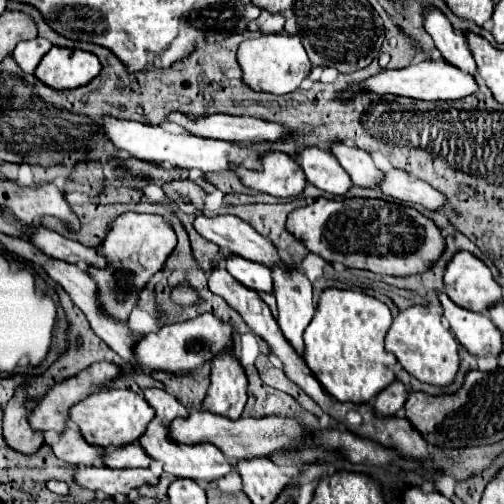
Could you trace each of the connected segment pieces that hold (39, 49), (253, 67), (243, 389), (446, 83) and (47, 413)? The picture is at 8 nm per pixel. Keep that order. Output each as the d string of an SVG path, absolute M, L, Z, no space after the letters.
M33 38L33 40L25 40L21 44L17 44L17 48L13 50L13 58L17 60L17 64L25 70L25 72L33 72L37 68L37 64L41 62L41 58L51 50L51 42L47 38Z
M263 34L253 40L245 40L239 46L237 54L239 66L243 68L243 80L253 90L263 90L271 94L289 94L295 92L301 82L309 76L313 64L301 44L301 40L293 34Z
M225 348L211 362L211 386L203 408L237 420L247 402L247 374L233 348Z
M429 58L429 60L409 64L401 70L385 70L381 74L375 74L353 90L369 90L377 94L397 94L397 96L409 96L409 98L421 98L421 100L455 100L455 98L465 98L469 94L475 94L479 90L479 84L475 76L461 72L457 66L445 62L445 58L437 58L437 60Z
M97 362L89 368L85 368L83 372L79 372L77 376L69 378L69 380L63 380L61 384L53 386L41 400L35 402L33 406L33 412L29 416L29 422L35 430L41 430L41 432L47 432L47 430L55 430L55 432L65 432L67 428L67 422L69 422L69 408L71 404L77 404L81 402L85 396L89 396L91 392L99 390L99 388L105 388L109 386L117 376L121 376L121 368L117 368L117 364L109 364L109 362Z

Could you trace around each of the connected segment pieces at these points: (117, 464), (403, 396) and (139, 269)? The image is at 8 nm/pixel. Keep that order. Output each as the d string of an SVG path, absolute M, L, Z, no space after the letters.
M139 442L127 444L123 448L105 454L105 464L109 468L149 468L151 462L153 460L147 456L147 452L141 448Z
M395 380L393 386L381 390L381 394L377 394L377 400L373 402L375 414L377 416L395 416L407 400L407 390L405 384L401 380Z
M123 212L117 216L101 244L101 256L105 256L109 264L105 264L105 268L85 270L97 284L97 300L101 310L107 316L113 316L117 322L127 322L133 306L139 300L139 292L145 288L151 276L163 268L165 258L171 254L175 244L175 232L161 216L137 212Z

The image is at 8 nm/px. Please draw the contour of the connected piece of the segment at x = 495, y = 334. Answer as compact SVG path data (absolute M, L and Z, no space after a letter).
M439 294L445 318L455 338L469 350L473 356L493 356L497 358L503 348L501 330L489 320L487 314L469 312L449 300L447 294Z

